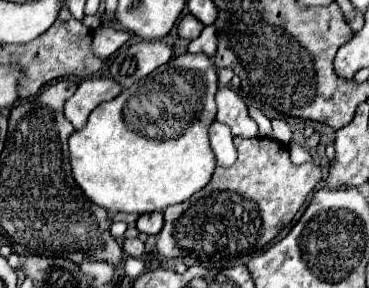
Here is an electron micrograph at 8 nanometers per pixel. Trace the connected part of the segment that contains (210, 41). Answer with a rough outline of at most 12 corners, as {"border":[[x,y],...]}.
{"border":[[205,26],[189,44],[189,52],[213,56],[217,50],[215,26]]}

